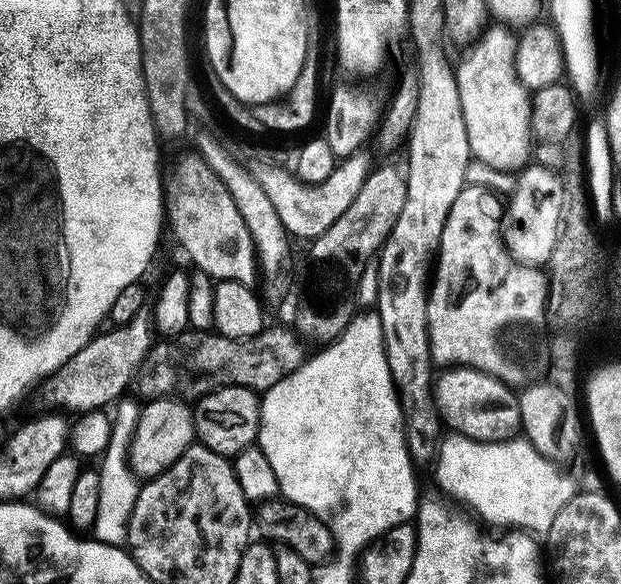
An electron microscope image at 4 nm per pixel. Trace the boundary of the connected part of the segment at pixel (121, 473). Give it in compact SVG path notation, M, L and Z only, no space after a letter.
M124 399L115 406L112 434L108 447L102 454L104 462L98 465L100 486L98 487L98 519L94 519L91 532L95 540L107 545L123 546L128 539L128 520L134 511L134 503L138 492L138 479L128 468L128 444L132 441L132 433L136 429L136 421L140 417L141 406Z

